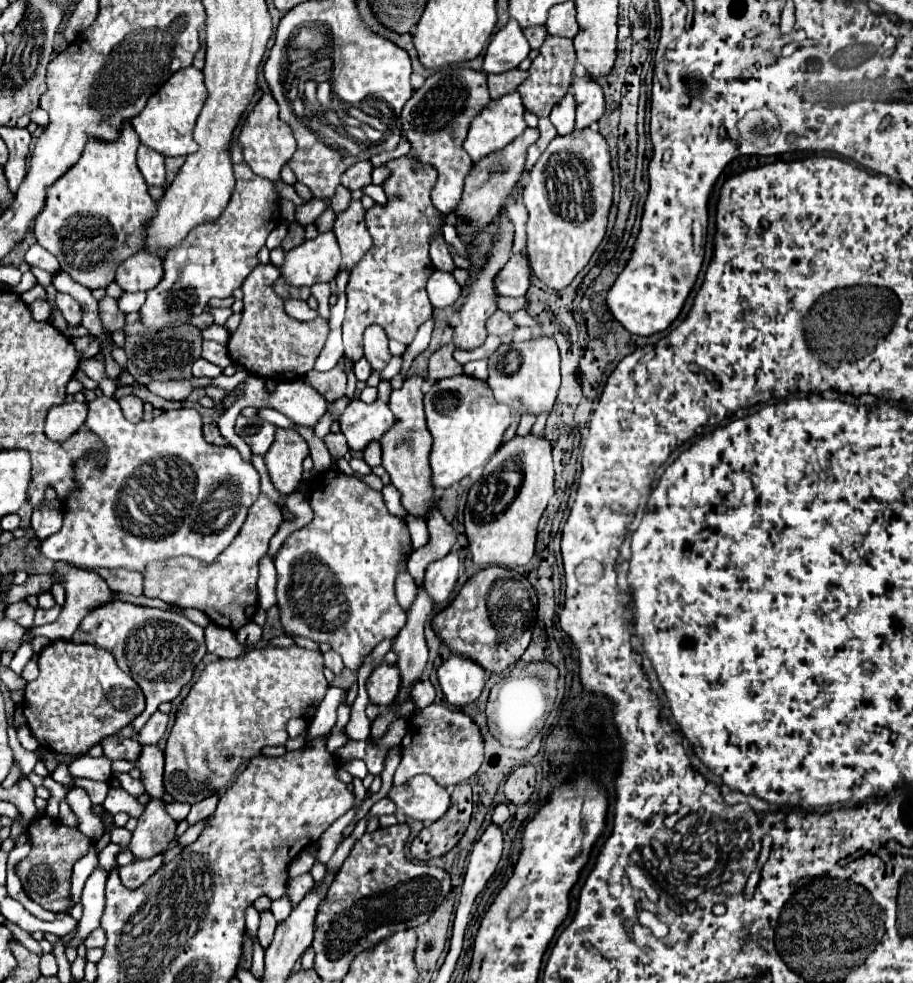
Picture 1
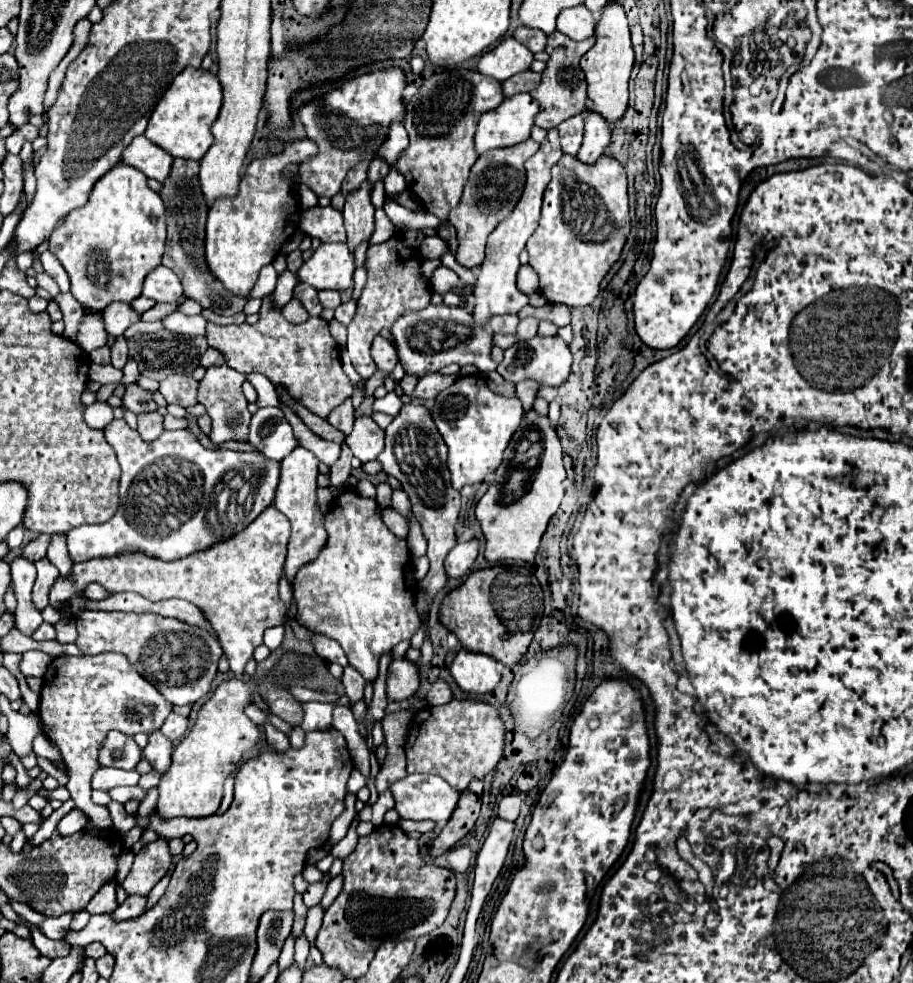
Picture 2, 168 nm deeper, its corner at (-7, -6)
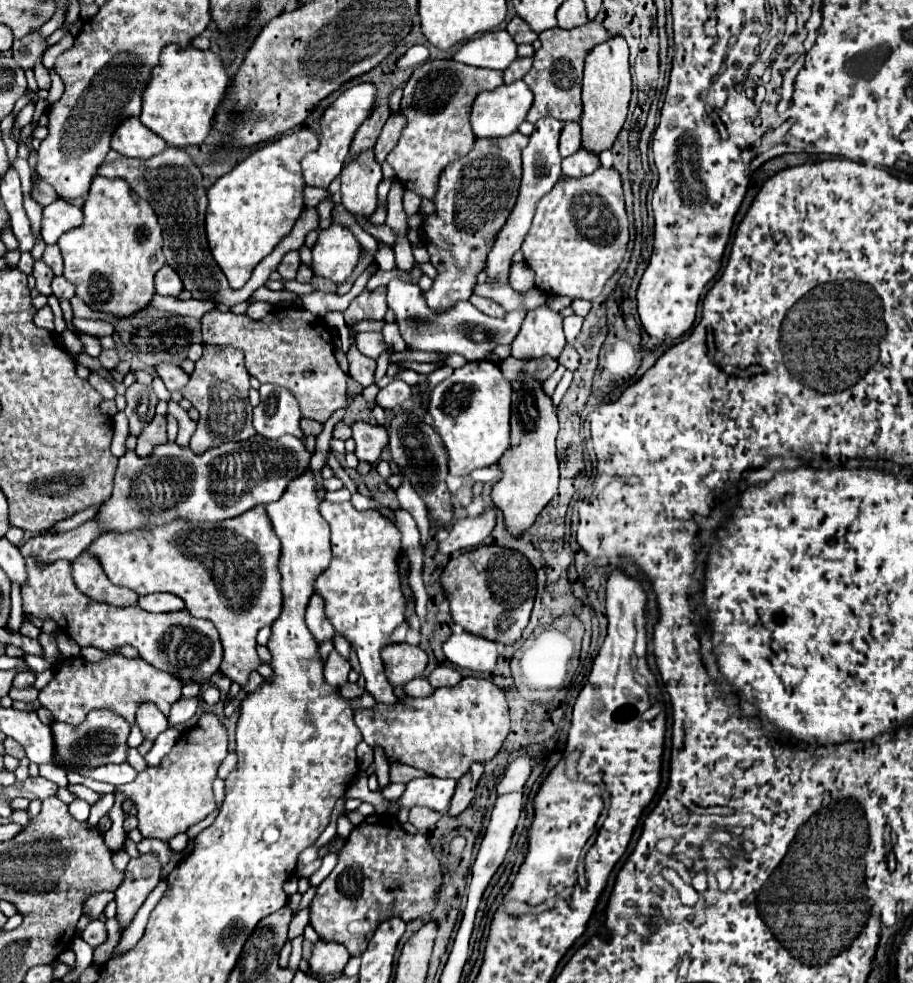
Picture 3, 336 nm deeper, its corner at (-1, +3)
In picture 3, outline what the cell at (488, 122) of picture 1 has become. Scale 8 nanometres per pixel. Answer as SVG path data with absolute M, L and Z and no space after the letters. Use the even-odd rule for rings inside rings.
M523 80L481 92L471 110L471 126L477 138L501 138L517 132L533 104L533 94Z

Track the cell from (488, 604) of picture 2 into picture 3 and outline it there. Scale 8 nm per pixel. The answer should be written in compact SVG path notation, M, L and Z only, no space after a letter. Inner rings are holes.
M481 546L477 550L461 554L459 558L451 560L445 566L445 570L441 574L441 588L443 588L445 598L449 600L449 608L451 608L451 616L455 620L455 624L459 624L469 634L483 636L491 642L509 646L521 638L521 632L529 622L529 614L531 614L535 592L537 592L535 568L529 564L527 558L523 558L515 550L501 548L501 546Z

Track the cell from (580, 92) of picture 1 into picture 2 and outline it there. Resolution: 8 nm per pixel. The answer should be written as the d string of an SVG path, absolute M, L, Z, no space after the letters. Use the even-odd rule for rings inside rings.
M589 111L589 117L585 121L585 137L583 137L583 145L577 153L577 159L585 165L593 165L605 151L605 147L609 145L611 139L611 131L609 127L605 127L605 121L601 119L601 115Z

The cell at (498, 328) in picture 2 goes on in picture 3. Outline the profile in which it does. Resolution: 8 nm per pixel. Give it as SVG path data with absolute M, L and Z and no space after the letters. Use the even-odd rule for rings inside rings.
M471 296L471 302L473 302L473 306L475 308L479 308L483 314L487 314L487 316L493 316L493 318L503 318L507 312L505 312L505 308L503 306L499 306L497 302L493 302L493 300L489 300L489 298L481 298L481 296Z

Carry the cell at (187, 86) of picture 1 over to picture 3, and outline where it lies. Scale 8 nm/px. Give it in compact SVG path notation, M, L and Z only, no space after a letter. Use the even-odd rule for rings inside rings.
M171 44L161 52L161 60L155 70L151 70L151 80L143 90L143 110L139 120L175 148L201 144L213 128L217 108L227 88L229 78L217 54L211 50L203 52L193 46L179 50Z

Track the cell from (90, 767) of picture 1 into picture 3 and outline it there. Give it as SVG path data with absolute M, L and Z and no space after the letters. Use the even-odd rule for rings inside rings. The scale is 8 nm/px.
M203 712L193 728L183 732L183 736L175 742L173 750L161 760L159 766L147 768L137 774L137 778L129 784L119 786L125 798L133 800L137 806L139 830L145 838L159 838L169 842L175 834L185 832L191 824L203 820L213 808L213 780L217 776L217 768L227 756L229 736L221 718L213 712Z

